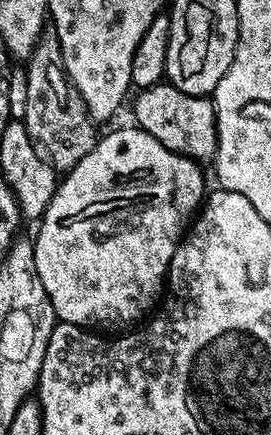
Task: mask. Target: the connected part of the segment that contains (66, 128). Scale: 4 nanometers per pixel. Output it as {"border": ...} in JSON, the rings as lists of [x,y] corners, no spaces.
{"border":[[[52,25],[46,26],[40,33],[36,49],[32,49],[30,58],[25,60],[26,67],[26,100],[20,103],[20,119],[25,123],[32,141],[37,145],[38,150],[46,156],[46,159],[53,165],[55,171],[65,173],[71,171],[98,143],[100,131],[97,131],[96,120],[88,113],[80,93],[72,86],[66,71],[62,67],[64,57],[60,53],[60,37]]]}

